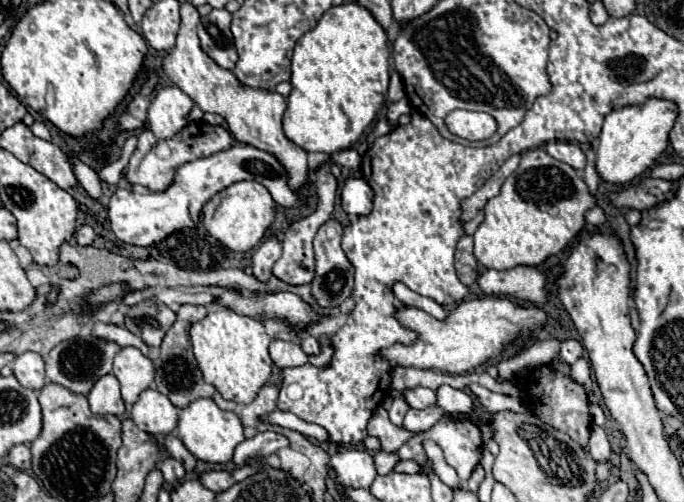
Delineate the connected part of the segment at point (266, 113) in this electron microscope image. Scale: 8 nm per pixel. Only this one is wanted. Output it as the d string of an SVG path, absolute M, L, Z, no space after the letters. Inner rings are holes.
M191 3L181 5L181 27L177 33L175 47L167 53L163 59L163 71L165 75L181 89L185 91L203 111L217 113L225 117L229 131L237 141L249 143L257 149L273 153L289 171L289 185L293 189L301 189L307 183L309 165L307 165L307 153L297 147L293 141L289 141L281 129L281 117L287 109L287 101L283 95L267 89L253 89L243 85L231 71L219 67L207 53L203 53L197 37L195 25L199 23L199 13Z

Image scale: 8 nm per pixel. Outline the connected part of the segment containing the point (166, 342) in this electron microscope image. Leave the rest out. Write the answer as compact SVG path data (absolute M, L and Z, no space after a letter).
M181 305L181 309L177 311L175 325L167 331L167 335L161 343L161 355L159 355L159 361L155 365L157 367L155 385L157 385L157 391L167 395L171 399L171 403L179 409L193 403L199 397L211 397L213 395L213 385L203 381L199 365L197 365L193 351L191 351L191 341L189 341L189 327L195 321L201 321L205 315L207 315L207 309L203 305Z

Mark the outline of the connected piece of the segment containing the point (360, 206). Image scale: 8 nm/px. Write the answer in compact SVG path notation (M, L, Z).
M349 177L343 185L341 201L343 201L343 209L349 215L353 215L353 217L365 215L365 213L369 213L369 209L373 209L373 189L367 185L365 179Z

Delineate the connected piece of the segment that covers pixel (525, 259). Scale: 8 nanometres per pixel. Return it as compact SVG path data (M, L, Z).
M529 149L523 153L517 171L501 185L499 195L485 203L485 219L473 235L473 253L487 269L541 265L583 229L585 211L593 205L595 197L573 167L549 157L543 149Z

